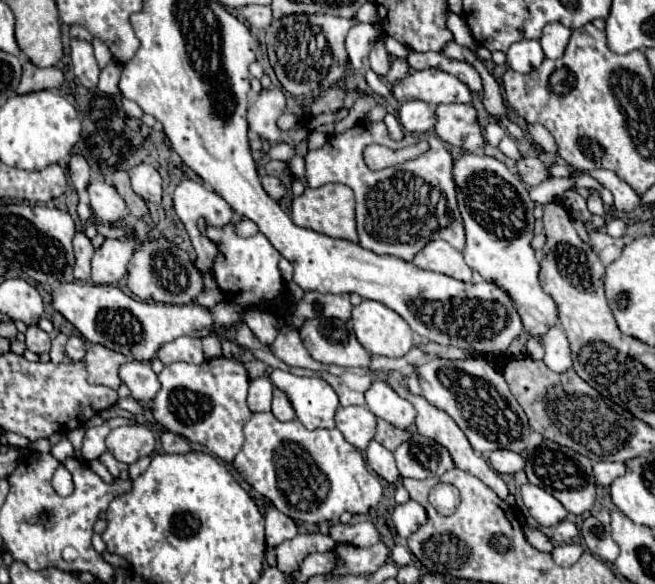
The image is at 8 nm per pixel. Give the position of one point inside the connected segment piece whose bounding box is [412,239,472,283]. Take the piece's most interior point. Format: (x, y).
(438, 256)

